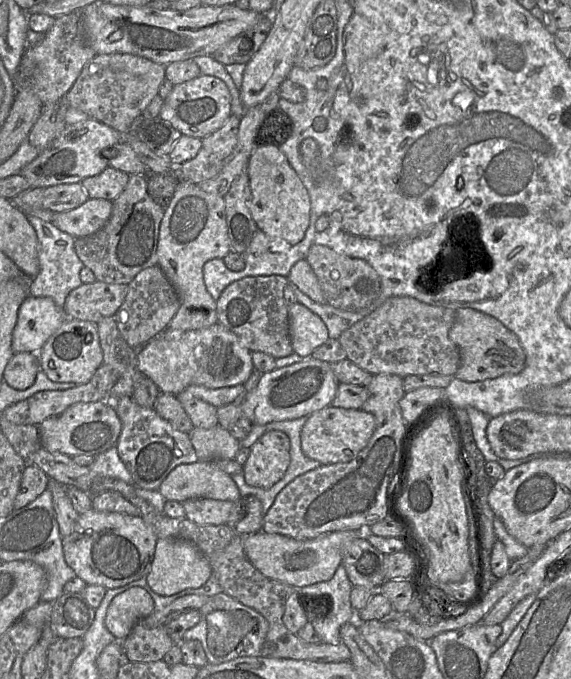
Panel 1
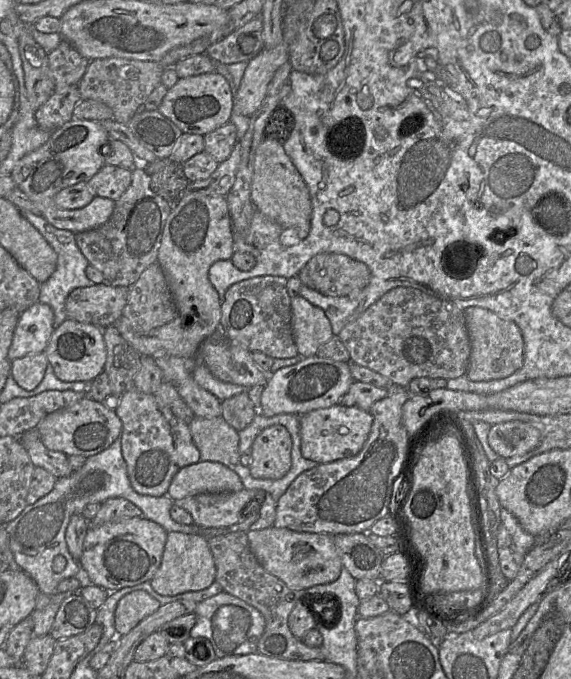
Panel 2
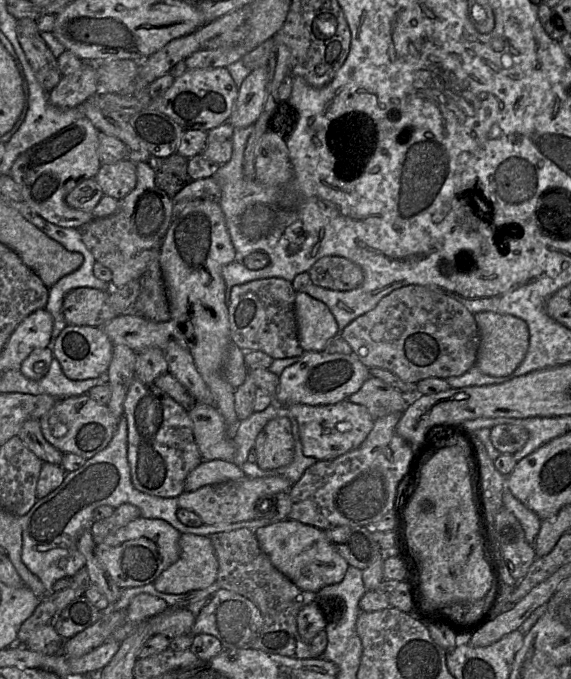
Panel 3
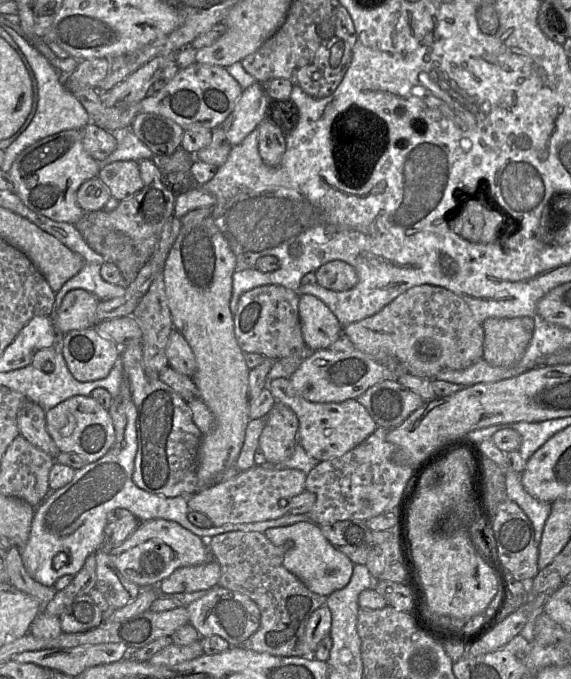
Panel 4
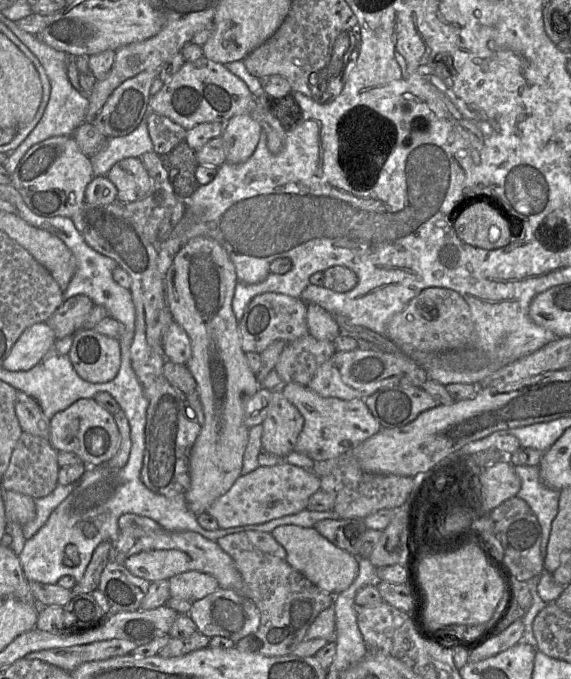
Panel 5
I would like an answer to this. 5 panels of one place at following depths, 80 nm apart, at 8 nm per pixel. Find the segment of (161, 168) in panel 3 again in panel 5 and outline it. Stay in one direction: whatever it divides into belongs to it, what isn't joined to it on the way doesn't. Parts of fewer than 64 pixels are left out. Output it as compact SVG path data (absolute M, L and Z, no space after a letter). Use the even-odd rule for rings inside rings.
M184 140L171 152L160 157L175 194L186 201L200 186L195 176L199 166L197 151L190 148Z

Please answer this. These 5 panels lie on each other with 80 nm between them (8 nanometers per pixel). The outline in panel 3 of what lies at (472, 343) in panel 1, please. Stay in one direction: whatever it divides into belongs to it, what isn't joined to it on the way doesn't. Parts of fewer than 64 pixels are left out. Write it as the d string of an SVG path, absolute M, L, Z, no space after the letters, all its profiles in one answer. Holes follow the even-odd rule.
M482 311L474 314L480 343L474 366L484 374L501 377L511 374L522 362L529 346L527 323L513 315Z

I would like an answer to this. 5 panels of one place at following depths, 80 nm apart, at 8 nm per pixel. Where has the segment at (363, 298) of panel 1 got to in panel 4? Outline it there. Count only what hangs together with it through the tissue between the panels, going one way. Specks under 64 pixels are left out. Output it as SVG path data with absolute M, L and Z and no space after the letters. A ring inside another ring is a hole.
M341 260L323 264L314 273L317 284L332 291L347 291L358 283L356 269Z

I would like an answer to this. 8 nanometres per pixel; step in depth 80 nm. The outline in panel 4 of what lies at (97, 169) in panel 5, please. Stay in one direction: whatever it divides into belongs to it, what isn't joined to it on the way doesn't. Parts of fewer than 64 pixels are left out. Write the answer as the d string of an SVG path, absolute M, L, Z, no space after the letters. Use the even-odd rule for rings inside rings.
M131 128L118 129L112 132L117 141L116 149L100 163L100 169L112 162L133 160L140 162L145 159L151 159L153 152L142 143Z

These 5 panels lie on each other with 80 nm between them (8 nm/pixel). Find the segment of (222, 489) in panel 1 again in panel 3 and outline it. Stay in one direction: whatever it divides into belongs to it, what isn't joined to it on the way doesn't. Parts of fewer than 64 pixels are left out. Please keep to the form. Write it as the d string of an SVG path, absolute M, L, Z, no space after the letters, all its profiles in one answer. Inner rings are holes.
M202 461L186 477L184 492L192 492L207 485L215 485L231 480L238 480L244 476L245 474L243 470L233 461Z

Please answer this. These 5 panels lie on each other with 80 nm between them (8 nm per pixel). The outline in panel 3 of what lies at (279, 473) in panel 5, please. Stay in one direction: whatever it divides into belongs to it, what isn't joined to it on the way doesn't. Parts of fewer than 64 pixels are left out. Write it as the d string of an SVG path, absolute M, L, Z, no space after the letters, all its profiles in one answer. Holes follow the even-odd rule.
M244 476L238 480L231 480L221 484L207 485L192 492L183 492L177 497L179 508L195 512L205 525L229 524L258 519L264 516L265 511L274 507L271 501L263 502L258 508L259 500L272 499L277 494L289 492L291 482L280 476L252 478Z

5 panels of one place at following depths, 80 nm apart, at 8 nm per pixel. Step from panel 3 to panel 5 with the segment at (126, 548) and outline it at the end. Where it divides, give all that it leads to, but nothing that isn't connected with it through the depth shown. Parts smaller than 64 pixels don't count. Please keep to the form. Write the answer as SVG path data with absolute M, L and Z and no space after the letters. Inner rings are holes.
M163 529L154 535L136 539L122 563L133 575L151 583L169 579L185 571L204 572L216 578L220 587L231 589L241 596L244 595L245 583L231 556L216 541L209 540L196 532Z

